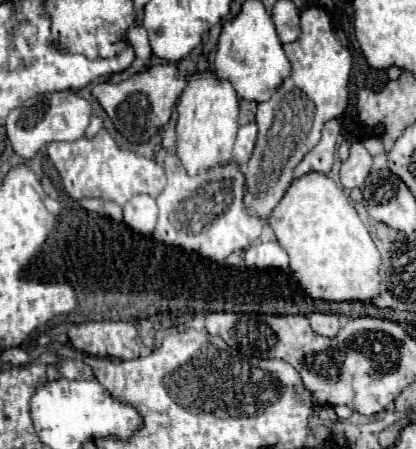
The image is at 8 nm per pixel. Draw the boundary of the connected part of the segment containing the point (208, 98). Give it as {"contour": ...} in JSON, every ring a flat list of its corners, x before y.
{"contour":[[195,73,177,101,175,153,189,175,211,171,231,163,231,151,237,135,239,97,229,81,221,81,209,73]]}

